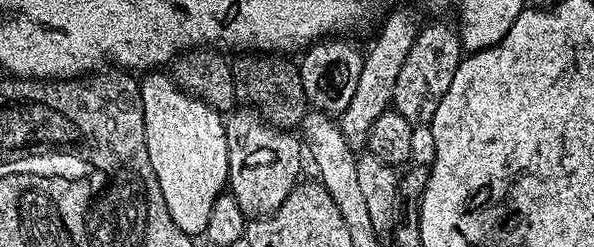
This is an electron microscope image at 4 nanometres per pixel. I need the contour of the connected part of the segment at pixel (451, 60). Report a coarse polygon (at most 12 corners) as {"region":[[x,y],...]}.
{"region":[[454,23],[422,25],[394,111],[430,125],[464,52]]}

